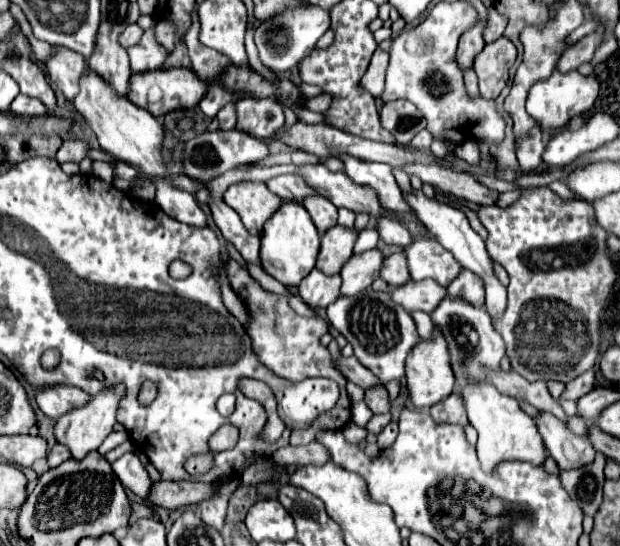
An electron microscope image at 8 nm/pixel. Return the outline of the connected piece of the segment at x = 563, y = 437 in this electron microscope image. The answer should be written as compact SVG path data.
M540 413L536 417L538 431L544 439L544 445L548 447L550 457L558 463L560 469L578 469L594 461L594 447L584 437L574 435L564 421L556 419L552 413Z

